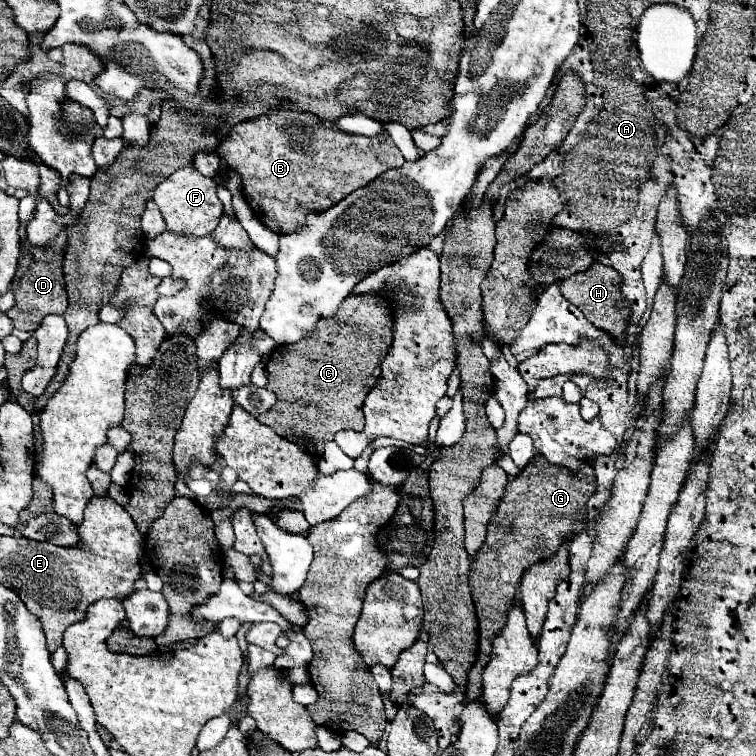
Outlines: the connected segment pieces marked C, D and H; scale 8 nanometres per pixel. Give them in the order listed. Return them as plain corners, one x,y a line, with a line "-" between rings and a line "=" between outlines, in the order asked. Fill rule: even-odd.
354,295
348,297
334,317
326,317
318,321
318,329
298,341
296,345
280,345
272,351
270,361
266,363
268,373
268,389
276,395
276,405
258,417
260,423
272,427
278,435
288,441
304,445
314,457
322,457
324,445
334,439
334,435
342,429
364,429
362,405
368,391
380,377
380,365
392,345
392,317
388,303
378,295
=
62,229
48,247
30,247
32,263
28,271
18,279
18,285
12,289
16,297
16,305
6,313
14,327
20,331
36,331
42,319
50,313
64,313
68,307
68,297
64,289
64,273
62,273
62,243
66,243
66,231
=
596,263
588,271
576,273
572,277
564,279
560,283
560,291
566,297
566,301
576,305
594,327
606,331
614,339
616,345
626,347
626,325
632,315
632,307
630,307
630,301
622,295
620,285
622,285
622,277
616,269
612,269
604,263

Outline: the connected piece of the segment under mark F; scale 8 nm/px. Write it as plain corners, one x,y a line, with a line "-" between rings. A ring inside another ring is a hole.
182,167
170,177
166,177
156,189
152,201
158,205
168,231
188,233
188,235
206,235
212,233
224,213
224,207
216,195
216,181
204,177
194,167

